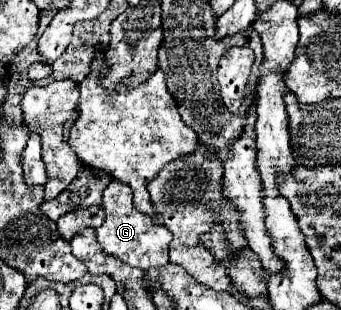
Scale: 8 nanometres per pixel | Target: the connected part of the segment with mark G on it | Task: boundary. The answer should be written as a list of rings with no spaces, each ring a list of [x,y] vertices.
[[[113,180],[105,192],[103,192],[103,210],[105,210],[105,220],[103,224],[95,230],[97,242],[101,244],[103,252],[109,256],[115,256],[123,260],[129,266],[147,270],[153,266],[165,266],[169,262],[169,242],[173,240],[171,232],[163,224],[157,224],[151,216],[141,214],[131,200],[131,188],[127,184],[119,184],[119,180]]]

